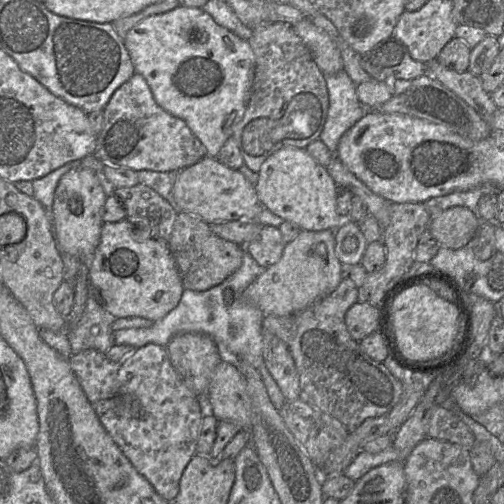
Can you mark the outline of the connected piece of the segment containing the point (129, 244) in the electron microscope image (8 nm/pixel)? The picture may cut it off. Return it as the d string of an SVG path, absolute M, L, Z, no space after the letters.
M126 218L118 222L103 223L100 242L88 262L88 269L90 295L115 318L142 317L156 322L179 304L184 291L183 281L168 242L156 239L136 241L131 235L131 225Z

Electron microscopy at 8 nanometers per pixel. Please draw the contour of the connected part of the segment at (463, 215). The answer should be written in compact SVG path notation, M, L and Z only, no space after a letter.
M454 206L432 218L429 230L439 246L449 249L465 247L475 236L478 219L463 206Z

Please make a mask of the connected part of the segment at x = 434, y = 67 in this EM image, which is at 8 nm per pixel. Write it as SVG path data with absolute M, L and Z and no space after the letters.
M437 59L424 64L426 64L427 75L453 91L483 116L485 120L490 118L497 110L498 107L490 94L483 89L479 76L468 70L462 73L456 72L443 66Z

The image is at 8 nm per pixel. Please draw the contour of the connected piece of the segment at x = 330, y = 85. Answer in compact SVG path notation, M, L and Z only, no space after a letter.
M344 69L333 75L324 75L324 78L329 94L329 108L319 138L336 154L342 135L371 109L360 103L356 92L357 85Z

